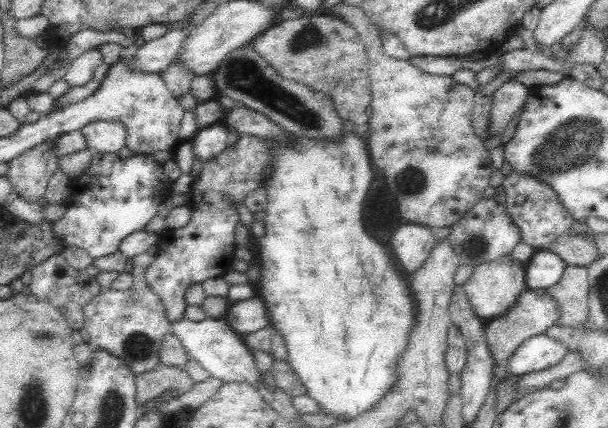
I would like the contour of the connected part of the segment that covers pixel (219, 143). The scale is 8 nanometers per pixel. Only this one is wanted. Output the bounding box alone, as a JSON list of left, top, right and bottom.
[189,121,231,163]

